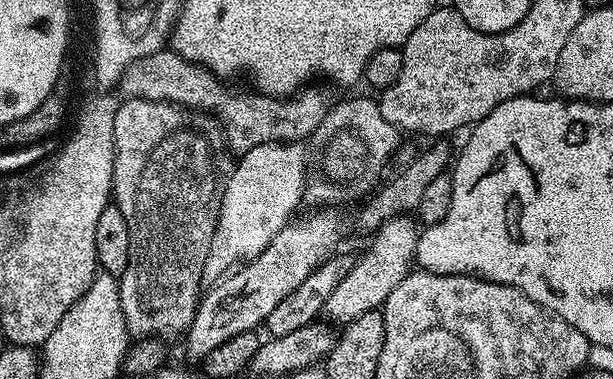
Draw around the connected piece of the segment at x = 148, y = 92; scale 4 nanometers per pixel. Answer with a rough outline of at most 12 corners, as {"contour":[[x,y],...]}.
{"contour":[[171,48],[133,62],[129,98],[220,119],[237,155],[303,143],[334,105],[317,84],[239,90]]}

